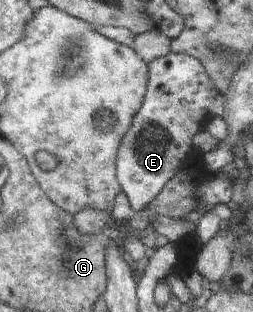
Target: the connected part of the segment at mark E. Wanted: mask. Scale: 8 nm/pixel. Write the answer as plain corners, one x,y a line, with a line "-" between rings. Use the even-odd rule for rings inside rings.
170,51
153,59
147,66
148,83
142,105
121,139
115,161
118,183
136,214
162,191
173,175
176,175
176,171
193,149
194,136
204,127
206,120
227,111
224,95
217,90
212,78
196,58

